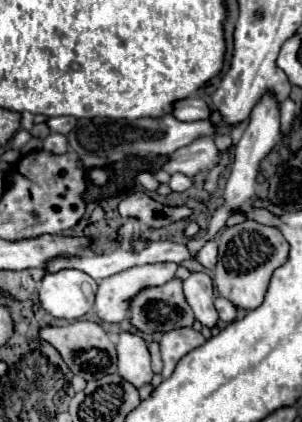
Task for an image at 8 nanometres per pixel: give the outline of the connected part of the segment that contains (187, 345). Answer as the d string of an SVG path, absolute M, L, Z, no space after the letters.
M177 329L169 331L161 337L161 357L163 357L163 379L171 377L175 365L179 363L181 357L185 357L189 351L201 347L205 343L203 335L193 329Z

